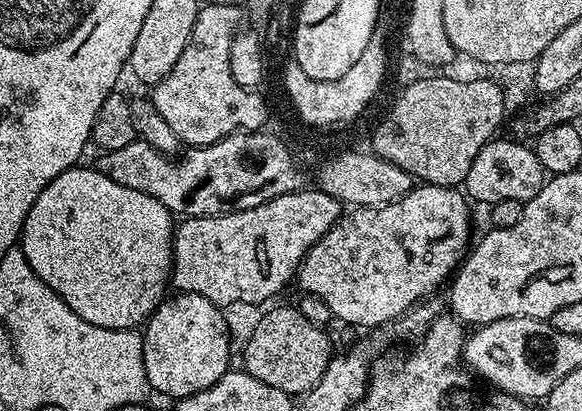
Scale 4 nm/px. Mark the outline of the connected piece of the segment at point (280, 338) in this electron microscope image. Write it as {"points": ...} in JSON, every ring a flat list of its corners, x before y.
{"points":[[294,304,271,309,251,329,243,349,242,368,253,379,292,395,306,395,325,375,333,356,331,337,322,325,309,323]]}

